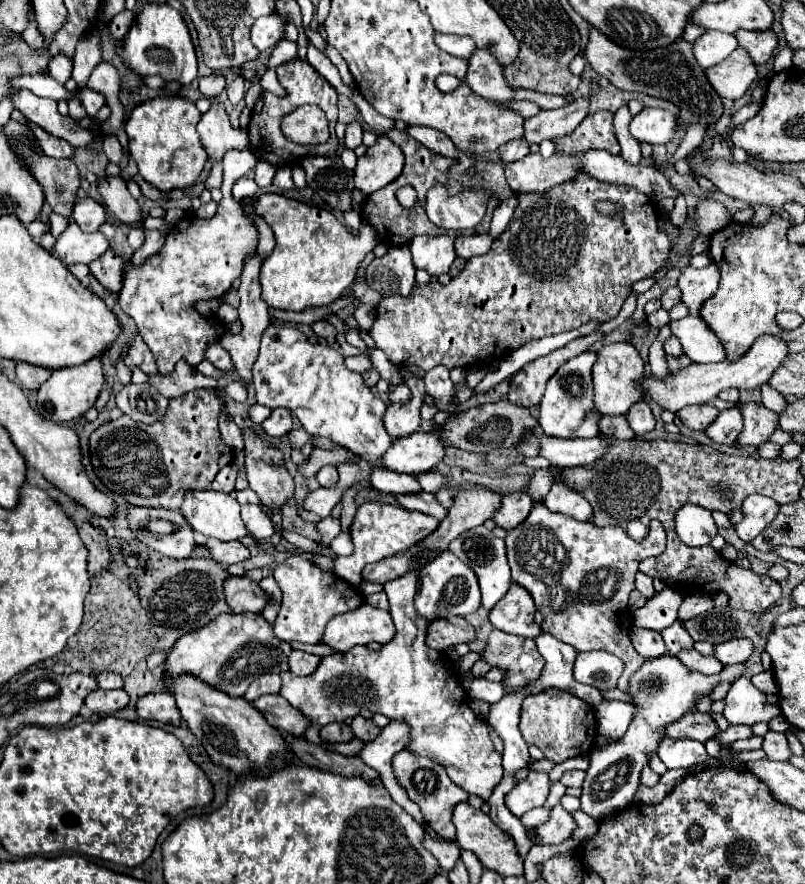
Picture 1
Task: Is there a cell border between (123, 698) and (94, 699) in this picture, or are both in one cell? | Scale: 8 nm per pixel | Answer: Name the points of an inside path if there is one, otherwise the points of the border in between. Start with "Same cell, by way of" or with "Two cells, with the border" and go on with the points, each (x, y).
Same cell, by way of (121, 695), (109, 698)

